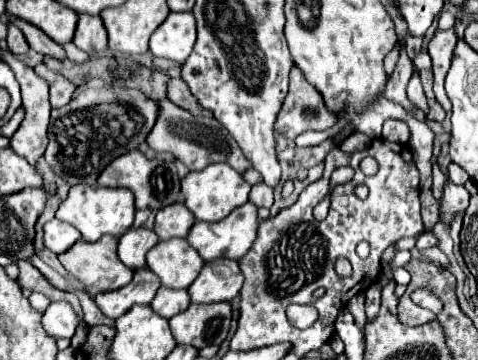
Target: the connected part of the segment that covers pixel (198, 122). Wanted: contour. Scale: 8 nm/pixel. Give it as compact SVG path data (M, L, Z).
M169 99L159 101L159 105L163 105L163 109L159 113L159 121L155 123L155 129L147 137L147 143L155 151L173 153L179 161L183 161L189 167L189 171L199 171L199 169L205 169L207 165L219 163L219 161L231 165L239 173L245 173L247 169L253 167L251 161L239 149L237 141L227 133L227 129L223 125L219 125L219 121L215 121L211 117L193 117L189 111L177 107Z

